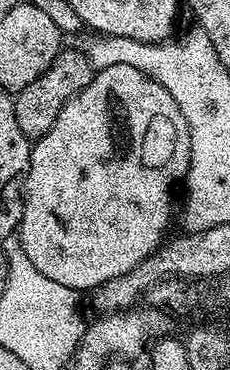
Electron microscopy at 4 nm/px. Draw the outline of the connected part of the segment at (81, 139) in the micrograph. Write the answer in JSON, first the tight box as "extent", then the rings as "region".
{"extent":[17,65,191,291],"region":[[[114,65],[98,70],[89,87],[81,90],[73,99],[65,103],[57,123],[49,127],[45,136],[38,138],[31,146],[31,166],[27,168],[27,175],[23,183],[23,214],[19,220],[17,239],[29,255],[29,263],[45,275],[45,279],[53,279],[53,283],[65,283],[65,287],[80,291],[94,291],[107,280],[115,279],[132,271],[142,260],[159,249],[165,241],[163,232],[171,221],[171,196],[175,193],[175,184],[182,182],[187,176],[187,168],[191,162],[191,140],[189,127],[185,123],[185,115],[181,115],[181,107],[161,87],[161,83],[154,81],[148,73],[137,71],[137,67],[128,65]]]}

